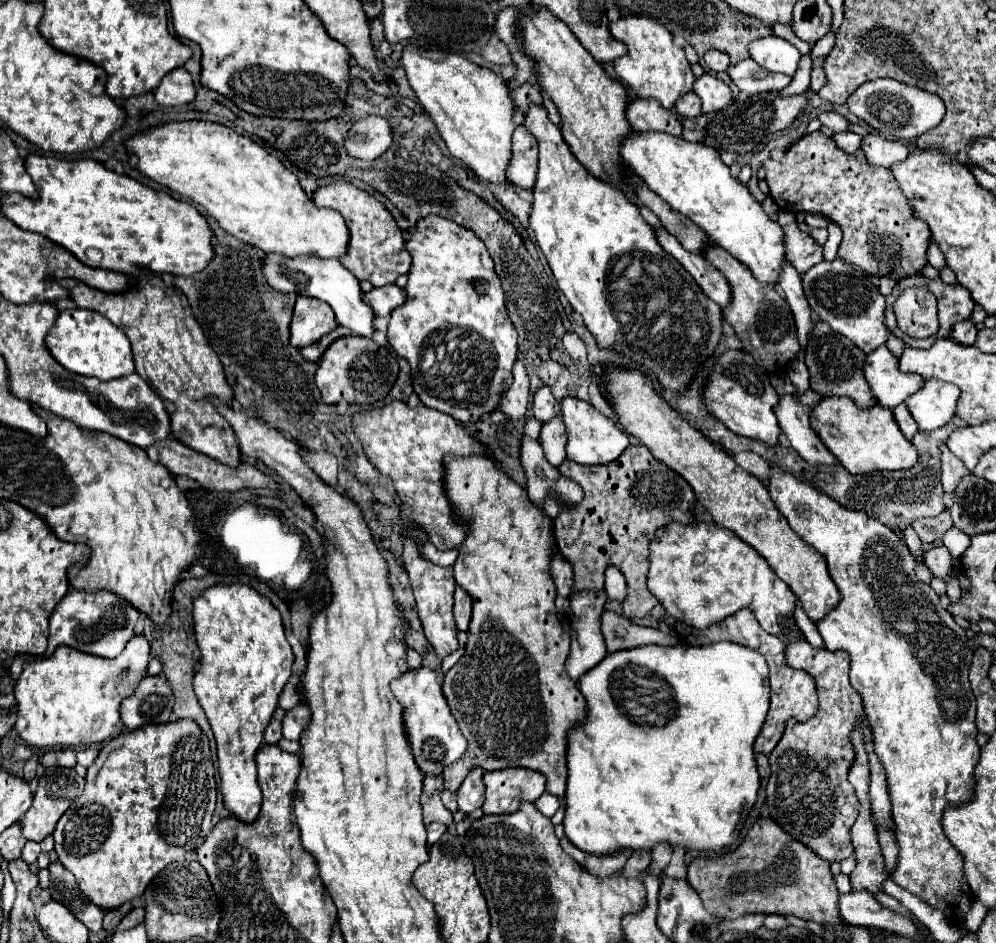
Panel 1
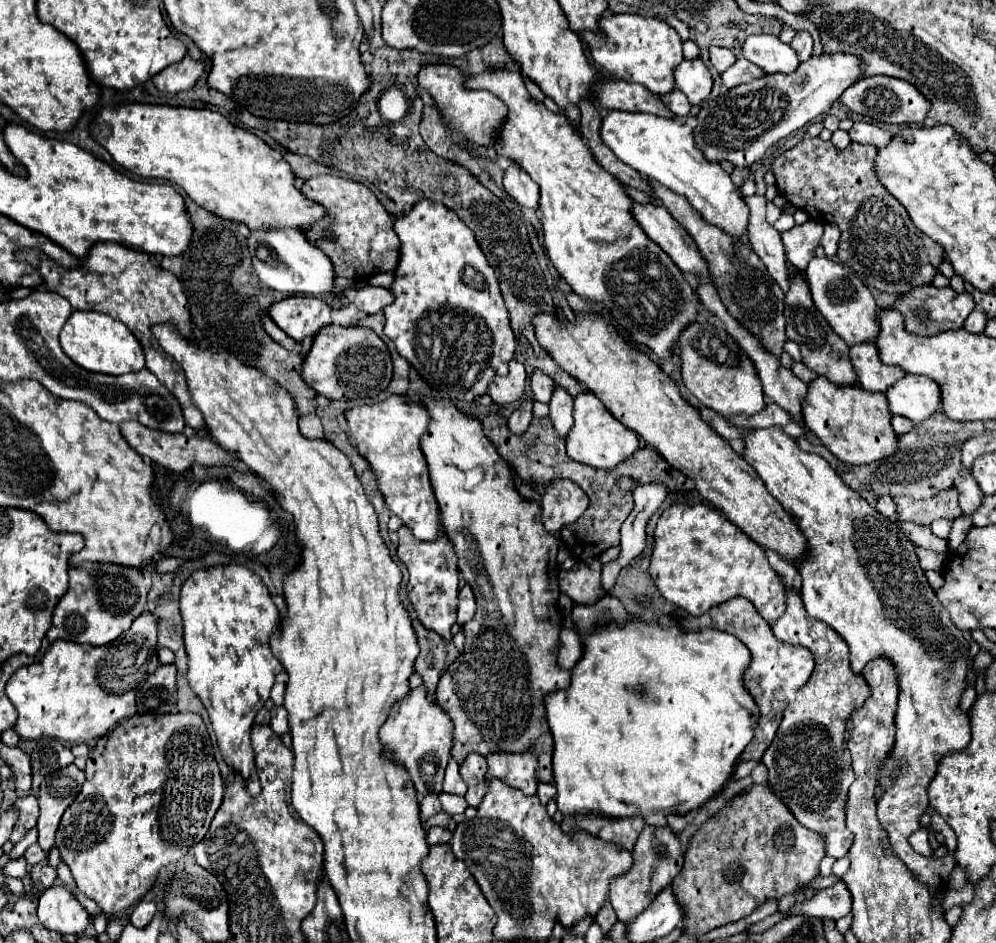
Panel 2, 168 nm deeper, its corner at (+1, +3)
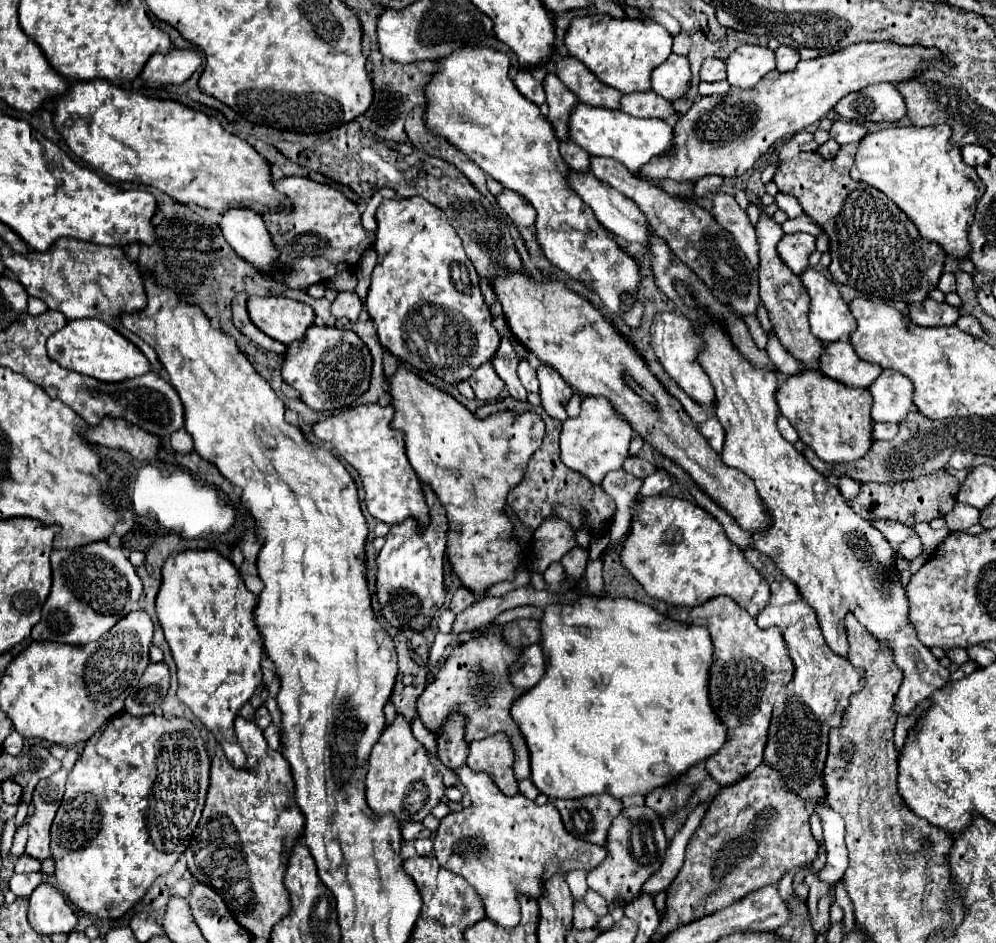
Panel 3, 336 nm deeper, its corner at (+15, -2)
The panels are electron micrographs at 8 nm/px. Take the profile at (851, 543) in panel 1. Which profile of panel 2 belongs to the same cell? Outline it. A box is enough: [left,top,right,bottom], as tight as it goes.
[744,425,970,889]

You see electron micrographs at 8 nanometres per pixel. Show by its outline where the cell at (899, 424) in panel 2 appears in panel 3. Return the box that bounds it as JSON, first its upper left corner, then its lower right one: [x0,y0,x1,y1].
[872,422,898,440]

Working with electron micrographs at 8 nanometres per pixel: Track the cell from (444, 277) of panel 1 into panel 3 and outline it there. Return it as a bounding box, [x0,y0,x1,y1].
[366,196,500,384]

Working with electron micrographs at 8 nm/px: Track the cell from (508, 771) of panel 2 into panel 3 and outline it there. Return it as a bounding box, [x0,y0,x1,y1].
[468,734,518,796]

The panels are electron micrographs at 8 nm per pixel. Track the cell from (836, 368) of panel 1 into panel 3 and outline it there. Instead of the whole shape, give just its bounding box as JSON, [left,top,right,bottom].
[756,216,824,370]

